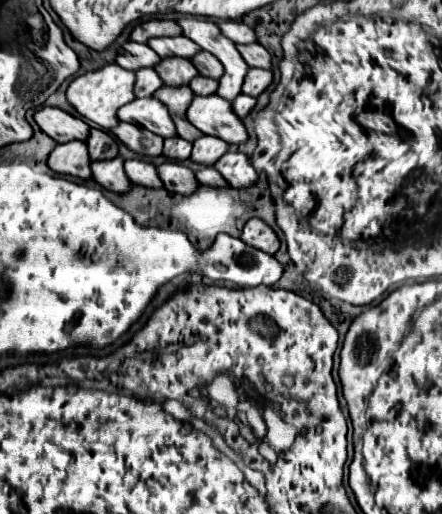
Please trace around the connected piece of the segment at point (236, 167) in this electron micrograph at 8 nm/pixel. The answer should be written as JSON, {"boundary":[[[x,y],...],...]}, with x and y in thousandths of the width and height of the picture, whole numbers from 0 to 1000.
{"boundary":[[[525,294],[511,298],[511,305],[502,305],[502,313],[484,321],[484,329],[493,329],[493,337],[529,368],[557,368],[557,364],[579,360],[584,352],[584,337],[575,333],[566,305],[552,298],[525,298]]]}

